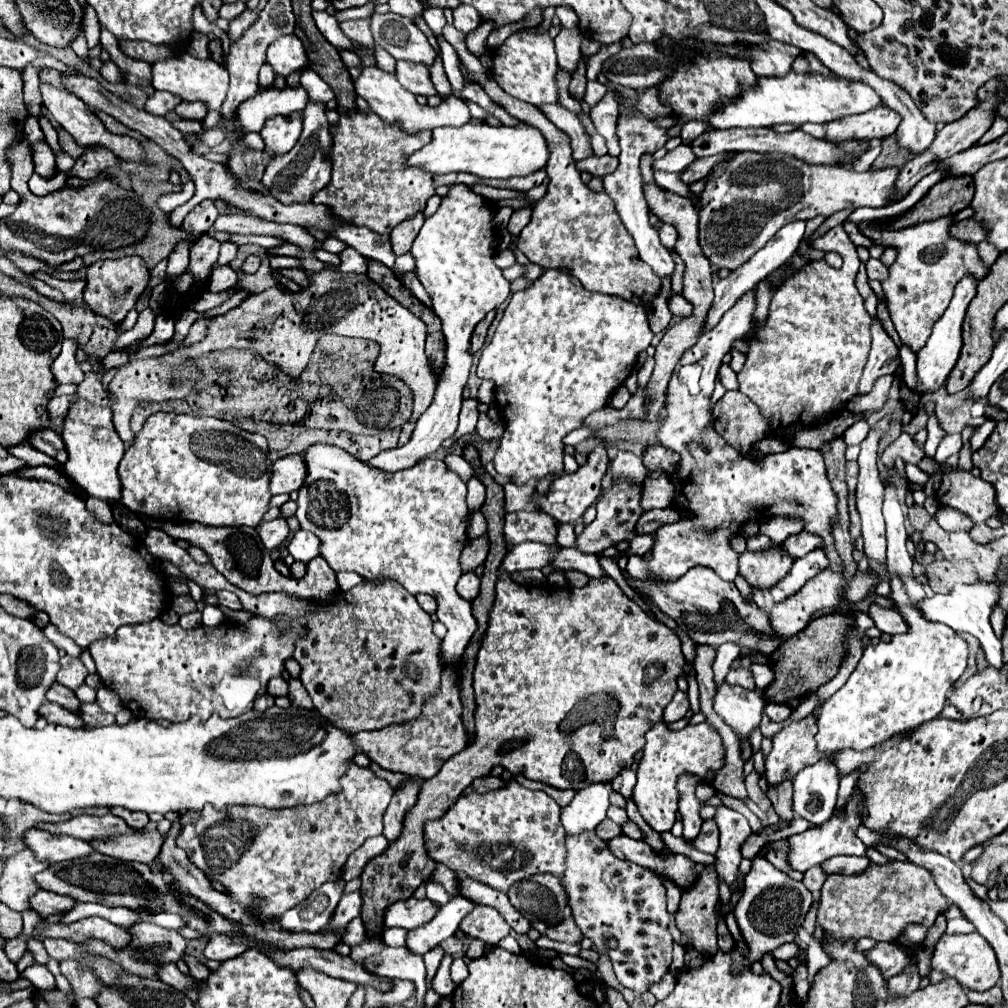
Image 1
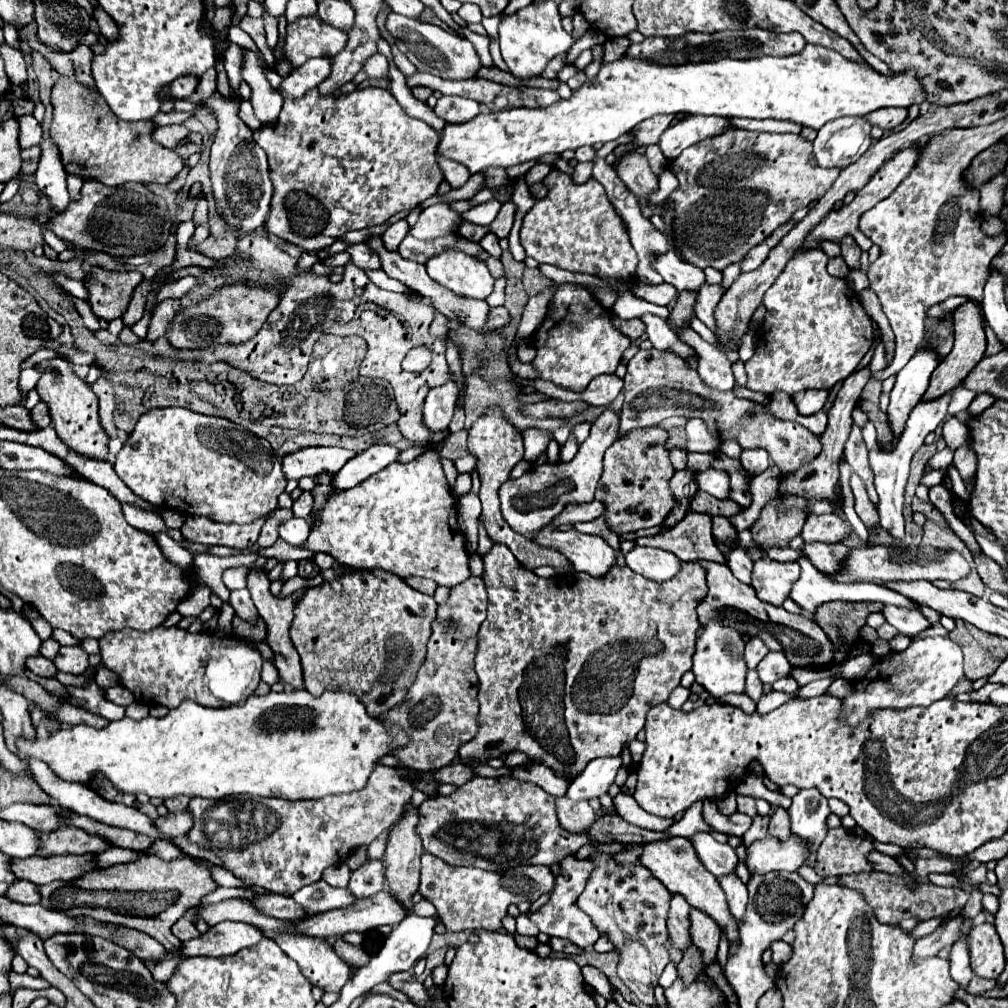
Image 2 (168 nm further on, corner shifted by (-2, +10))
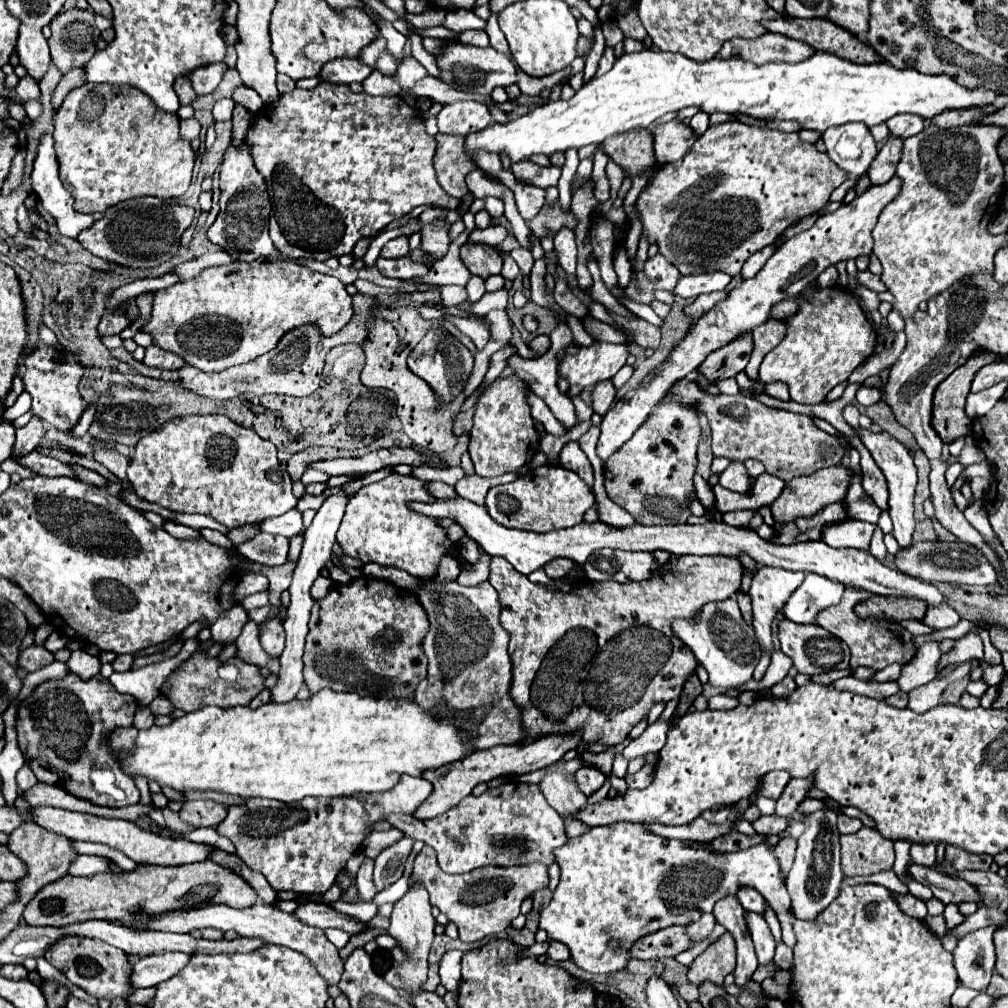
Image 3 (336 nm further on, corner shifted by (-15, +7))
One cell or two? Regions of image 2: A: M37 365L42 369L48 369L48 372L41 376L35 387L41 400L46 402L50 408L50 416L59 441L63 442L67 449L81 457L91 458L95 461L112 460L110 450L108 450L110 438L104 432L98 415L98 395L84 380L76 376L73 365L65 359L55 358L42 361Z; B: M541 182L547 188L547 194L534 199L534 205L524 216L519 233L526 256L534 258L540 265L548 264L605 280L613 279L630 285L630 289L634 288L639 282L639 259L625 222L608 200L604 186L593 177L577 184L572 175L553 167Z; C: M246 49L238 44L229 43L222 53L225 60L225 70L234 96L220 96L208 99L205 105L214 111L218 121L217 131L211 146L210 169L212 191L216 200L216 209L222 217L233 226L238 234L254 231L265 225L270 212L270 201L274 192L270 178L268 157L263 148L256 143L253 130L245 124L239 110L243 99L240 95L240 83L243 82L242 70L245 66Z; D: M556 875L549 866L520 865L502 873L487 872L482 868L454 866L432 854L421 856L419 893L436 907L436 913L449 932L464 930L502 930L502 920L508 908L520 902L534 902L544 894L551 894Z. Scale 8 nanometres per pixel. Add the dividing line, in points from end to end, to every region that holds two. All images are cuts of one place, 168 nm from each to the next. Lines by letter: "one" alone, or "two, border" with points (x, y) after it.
A: one
B: one
C: one
D: one

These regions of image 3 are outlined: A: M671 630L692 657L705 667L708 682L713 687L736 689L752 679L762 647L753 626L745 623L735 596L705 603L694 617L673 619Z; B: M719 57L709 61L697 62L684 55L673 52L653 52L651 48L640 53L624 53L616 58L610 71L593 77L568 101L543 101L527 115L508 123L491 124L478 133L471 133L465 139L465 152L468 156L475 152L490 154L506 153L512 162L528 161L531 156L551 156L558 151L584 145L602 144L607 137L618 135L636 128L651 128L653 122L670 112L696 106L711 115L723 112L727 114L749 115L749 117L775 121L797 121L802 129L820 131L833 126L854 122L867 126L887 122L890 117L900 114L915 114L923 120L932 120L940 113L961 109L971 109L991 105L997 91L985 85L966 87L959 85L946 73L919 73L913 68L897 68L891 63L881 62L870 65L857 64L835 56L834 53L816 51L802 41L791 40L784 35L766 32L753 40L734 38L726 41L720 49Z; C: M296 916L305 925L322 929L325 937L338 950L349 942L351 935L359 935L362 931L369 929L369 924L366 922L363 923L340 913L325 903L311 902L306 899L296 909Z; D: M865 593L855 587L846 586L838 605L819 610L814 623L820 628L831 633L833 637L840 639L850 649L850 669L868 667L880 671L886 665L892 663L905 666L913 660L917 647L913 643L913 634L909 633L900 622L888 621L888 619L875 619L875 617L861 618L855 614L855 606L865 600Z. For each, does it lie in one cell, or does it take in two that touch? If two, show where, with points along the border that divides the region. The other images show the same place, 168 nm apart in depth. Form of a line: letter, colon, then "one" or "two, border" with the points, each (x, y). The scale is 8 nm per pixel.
A: one
B: two, border (815, 50), (807, 58), (791, 63), (769, 61), (755, 64), (735, 56), (719, 57)
C: two, border (323, 930), (328, 926), (339, 928), (350, 936)
D: one

